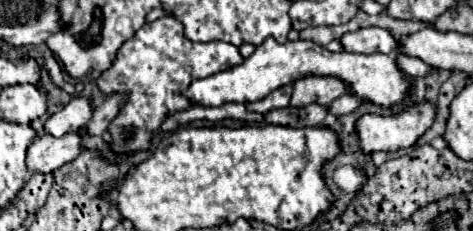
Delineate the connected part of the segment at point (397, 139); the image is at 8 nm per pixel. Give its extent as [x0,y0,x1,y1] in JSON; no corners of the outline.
[356,102,436,154]

